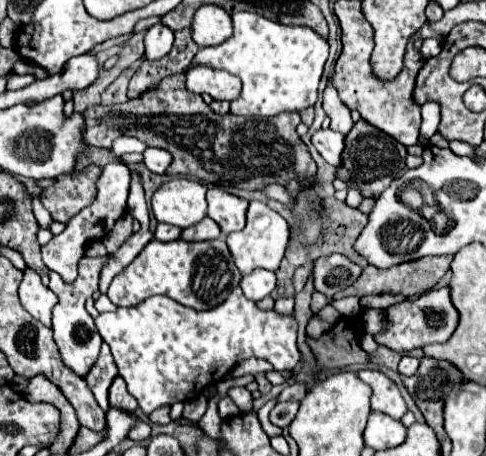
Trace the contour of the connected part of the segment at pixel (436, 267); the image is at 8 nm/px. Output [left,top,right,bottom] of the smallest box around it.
[336,255,452,297]

